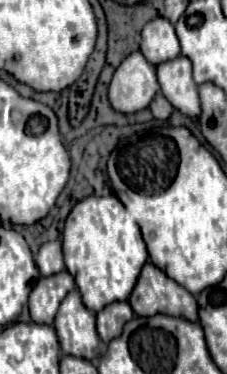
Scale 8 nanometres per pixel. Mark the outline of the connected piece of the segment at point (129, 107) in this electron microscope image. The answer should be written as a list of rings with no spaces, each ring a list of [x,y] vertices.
[[[131,52],[115,70],[109,84],[109,102],[121,114],[135,114],[151,104],[159,92],[155,68],[141,52]]]

